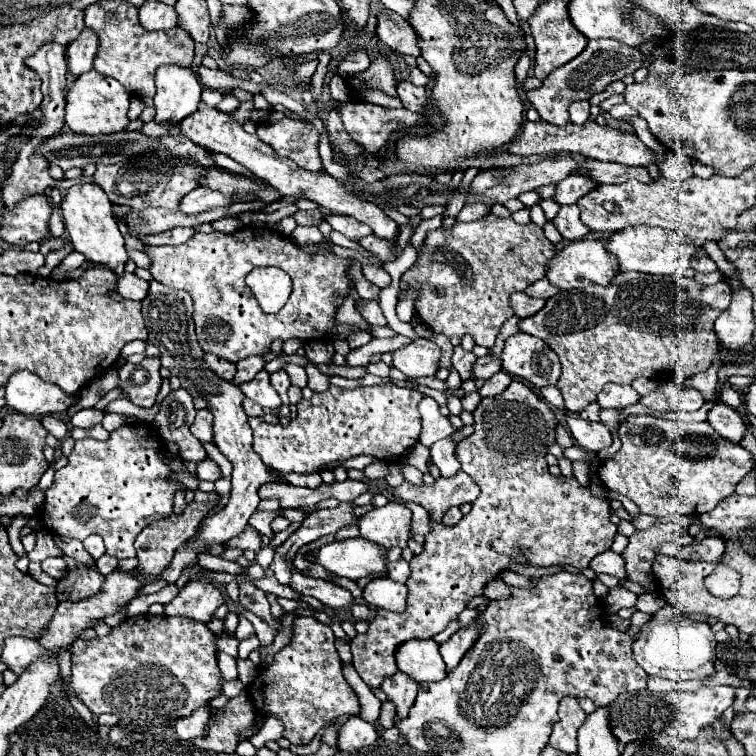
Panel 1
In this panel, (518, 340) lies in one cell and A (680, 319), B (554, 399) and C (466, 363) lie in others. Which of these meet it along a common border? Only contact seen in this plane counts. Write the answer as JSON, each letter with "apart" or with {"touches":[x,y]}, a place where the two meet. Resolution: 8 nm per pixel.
{"A":{"touches":[550,349]},"B":{"touches":[547,385]},"C":"apart"}

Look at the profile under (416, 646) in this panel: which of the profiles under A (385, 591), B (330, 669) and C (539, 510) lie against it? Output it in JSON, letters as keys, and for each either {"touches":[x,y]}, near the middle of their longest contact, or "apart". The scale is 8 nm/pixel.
{"A":"apart","B":"apart","C":{"touches":[403,643]}}

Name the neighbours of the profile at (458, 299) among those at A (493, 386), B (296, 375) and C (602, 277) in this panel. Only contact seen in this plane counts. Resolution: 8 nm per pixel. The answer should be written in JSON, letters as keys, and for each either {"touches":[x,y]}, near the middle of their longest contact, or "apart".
{"A":"apart","B":"apart","C":{"touches":[545,263]}}

